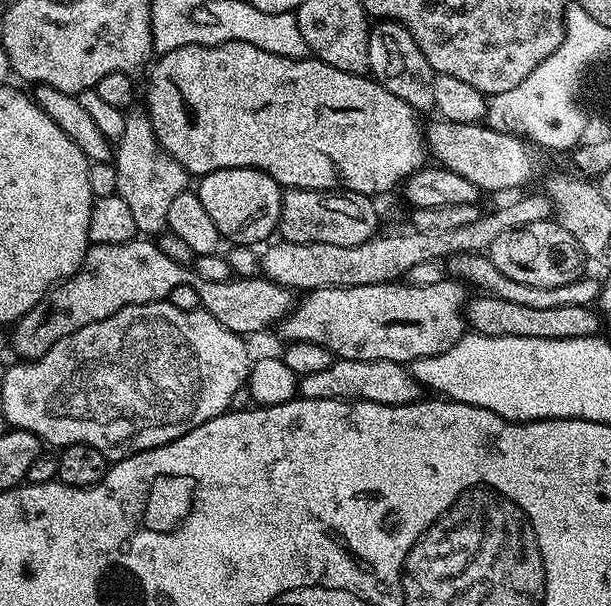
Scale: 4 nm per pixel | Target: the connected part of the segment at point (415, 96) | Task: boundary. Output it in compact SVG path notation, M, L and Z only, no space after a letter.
M378 20L370 27L368 40L368 74L392 96L400 96L415 112L434 110L434 79L436 73L425 59L408 28L396 21Z

